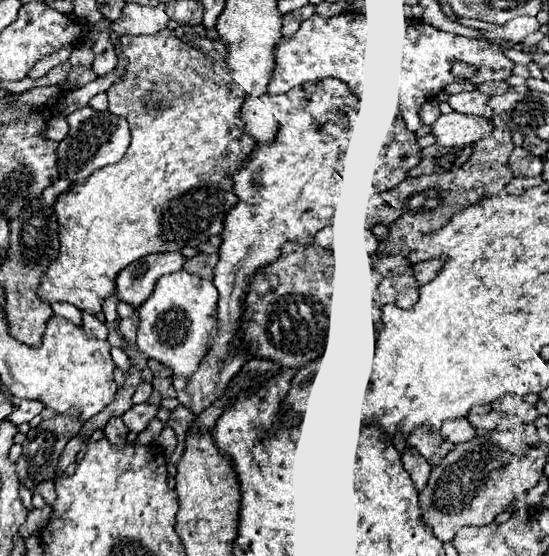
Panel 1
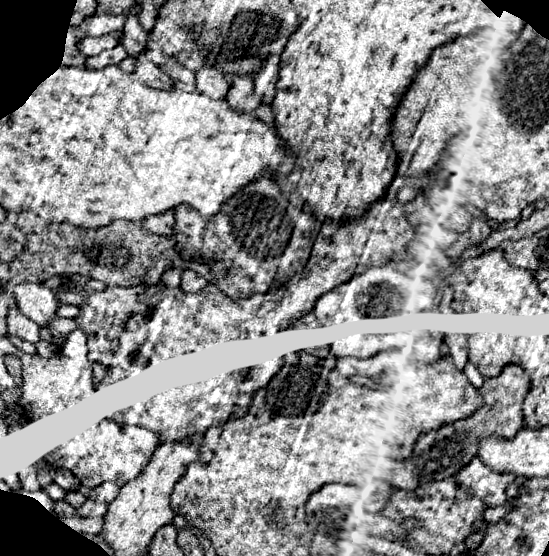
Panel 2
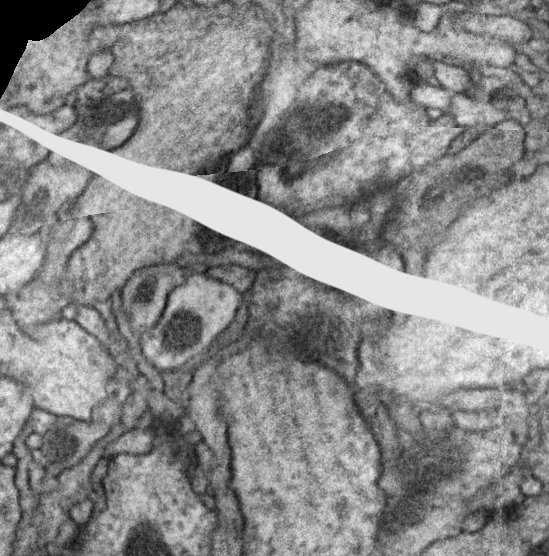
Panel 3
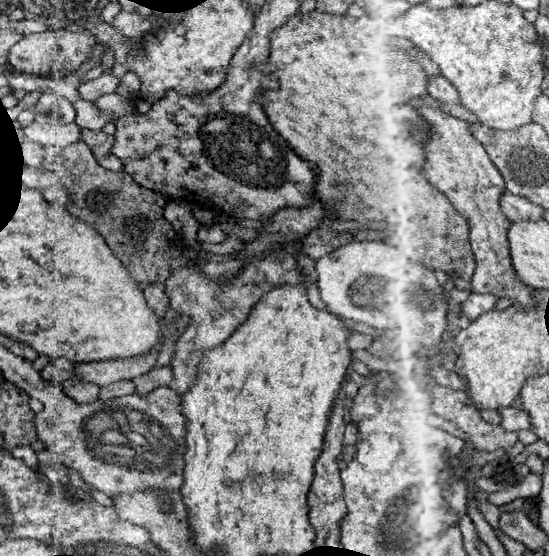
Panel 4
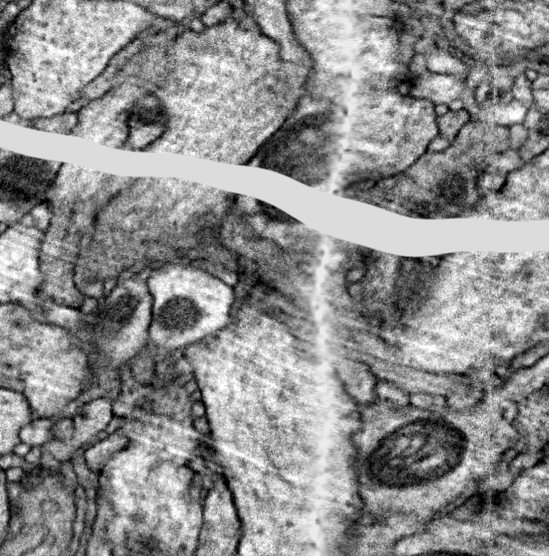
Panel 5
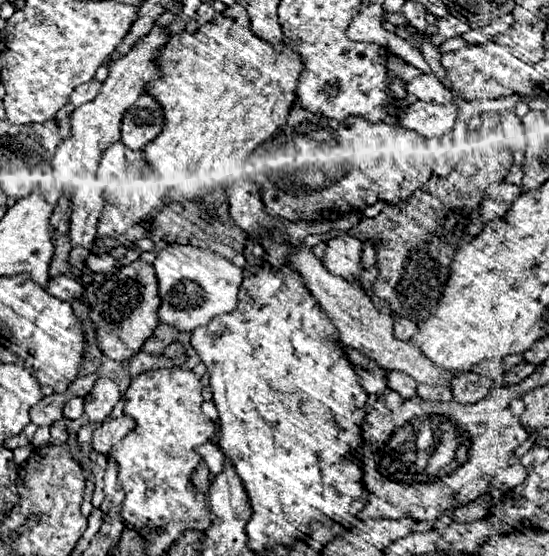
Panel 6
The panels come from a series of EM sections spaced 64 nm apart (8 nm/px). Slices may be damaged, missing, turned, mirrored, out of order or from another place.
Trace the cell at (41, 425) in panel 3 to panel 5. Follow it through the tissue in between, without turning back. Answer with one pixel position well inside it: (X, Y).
(36, 434)

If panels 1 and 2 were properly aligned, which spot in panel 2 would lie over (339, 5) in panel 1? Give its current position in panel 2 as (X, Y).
(63, 482)

